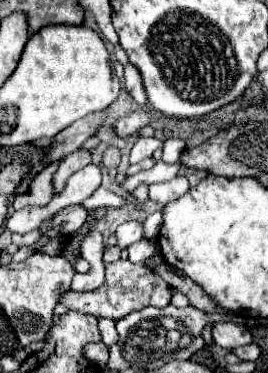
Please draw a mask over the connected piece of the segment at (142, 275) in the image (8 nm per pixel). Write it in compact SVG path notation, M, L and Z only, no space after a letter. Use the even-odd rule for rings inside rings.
M119 259L111 265L107 265L107 279L97 291L77 293L67 291L61 295L61 303L65 303L73 311L89 313L93 317L109 317L113 321L119 321L127 317L133 311L141 311L149 305L153 307L165 307L171 303L171 285L163 281L157 273L153 273L143 263L131 263L129 259Z

